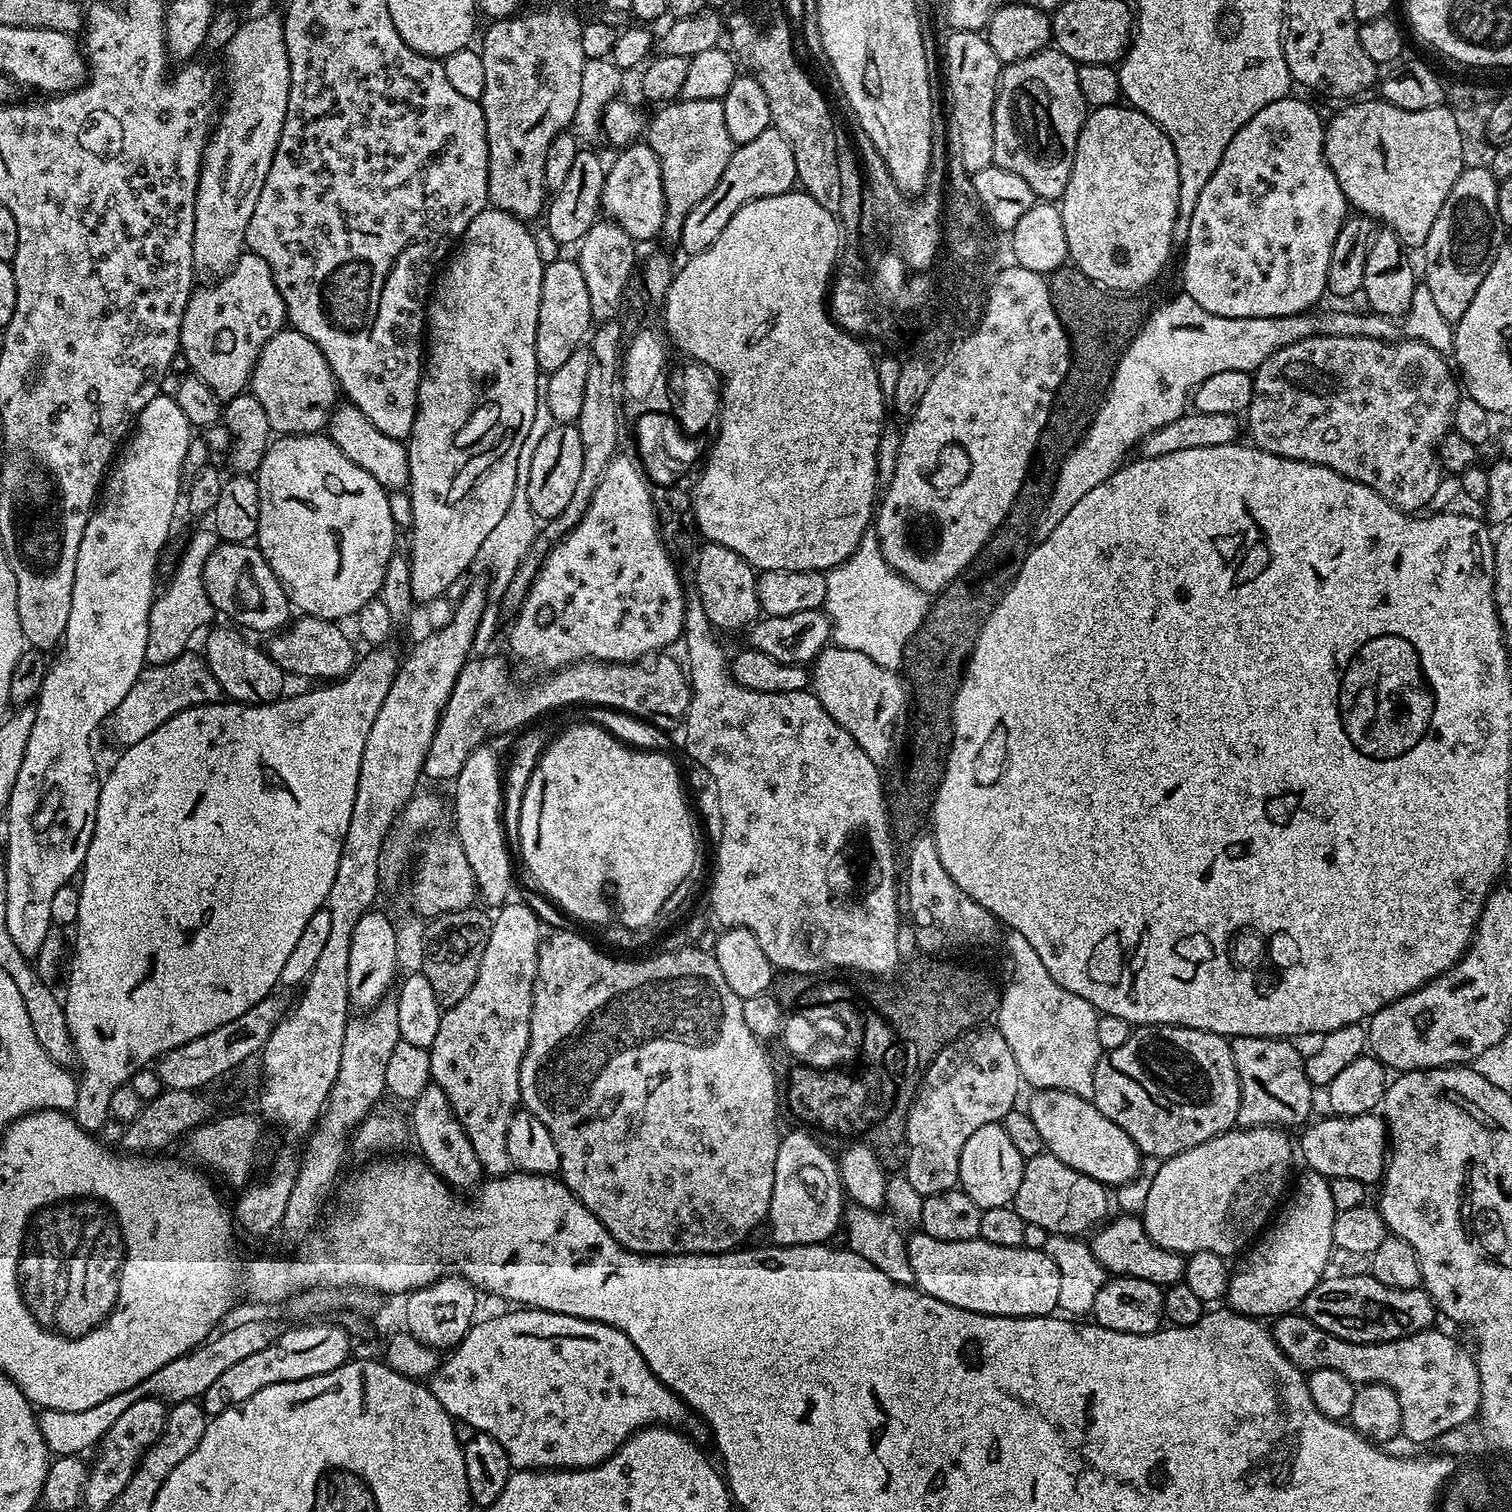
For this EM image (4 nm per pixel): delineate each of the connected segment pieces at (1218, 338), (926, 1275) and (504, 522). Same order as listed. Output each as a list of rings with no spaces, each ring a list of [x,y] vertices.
[[[1419,283],[1414,292],[1414,298],[1411,299],[1411,308],[1408,311],[1407,315],[1403,317],[1402,324],[1404,324],[1401,330],[1398,328],[1399,324],[1395,319],[1391,317],[1378,315],[1373,312],[1365,312],[1362,314],[1360,312],[1344,312],[1342,310],[1322,310],[1323,308],[1318,308],[1315,310],[1309,310],[1306,312],[1300,312],[1298,315],[1288,315],[1281,316],[1279,320],[1271,321],[1270,326],[1253,326],[1248,322],[1241,322],[1235,320],[1234,318],[1222,318],[1221,316],[1215,316],[1210,314],[1206,310],[1202,310],[1202,306],[1198,306],[1198,302],[1194,302],[1194,298],[1185,296],[1183,294],[1177,295],[1177,300],[1172,300],[1169,304],[1164,304],[1156,313],[1149,315],[1145,319],[1144,323],[1140,326],[1140,331],[1137,332],[1136,337],[1128,343],[1128,348],[1124,352],[1123,358],[1118,362],[1116,367],[1116,373],[1112,379],[1112,386],[1108,390],[1107,397],[1104,401],[1104,405],[1098,410],[1098,414],[1094,419],[1092,419],[1092,425],[1088,428],[1088,433],[1076,443],[1076,448],[1073,452],[1069,454],[1062,462],[1060,467],[1060,473],[1056,476],[1056,481],[1052,487],[1052,496],[1048,499],[1047,505],[1042,513],[1042,517],[1035,523],[1034,532],[1037,537],[1043,538],[1048,535],[1050,530],[1054,530],[1054,526],[1058,522],[1062,522],[1062,518],[1066,518],[1066,514],[1070,514],[1070,509],[1075,506],[1081,499],[1082,494],[1090,494],[1090,490],[1094,490],[1094,486],[1098,486],[1098,482],[1106,482],[1106,478],[1110,478],[1110,474],[1114,474],[1116,469],[1121,467],[1125,463],[1128,451],[1135,449],[1139,445],[1141,440],[1145,440],[1148,435],[1150,435],[1154,430],[1158,430],[1162,426],[1166,426],[1168,422],[1174,422],[1176,418],[1184,415],[1186,409],[1190,404],[1190,397],[1196,387],[1199,386],[1202,382],[1206,382],[1206,378],[1210,378],[1210,374],[1222,374],[1222,370],[1242,370],[1243,372],[1255,373],[1255,370],[1258,366],[1262,366],[1262,362],[1266,362],[1266,358],[1270,358],[1270,354],[1274,354],[1278,348],[1284,347],[1286,344],[1293,344],[1299,340],[1305,340],[1308,336],[1336,336],[1336,337],[1368,337],[1374,338],[1378,341],[1386,341],[1388,343],[1396,343],[1403,335],[1407,339],[1411,340],[1421,340],[1424,343],[1431,346],[1432,349],[1436,349],[1439,352],[1445,354],[1452,352],[1453,338],[1455,336],[1455,331],[1451,321],[1444,319],[1441,313],[1439,313],[1438,306],[1435,305],[1433,296],[1431,296],[1430,288],[1425,283]]]
[[[916,1230],[913,1236],[907,1237],[908,1241],[908,1257],[910,1258],[910,1270],[914,1270],[914,1284],[921,1292],[925,1292],[927,1296],[938,1298],[942,1302],[946,1302],[950,1306],[958,1306],[962,1310],[970,1310],[978,1314],[990,1314],[991,1316],[1051,1316],[1058,1309],[1058,1266],[1054,1266],[1054,1258],[1047,1256],[1043,1250],[1038,1248],[1010,1246],[994,1246],[990,1242],[979,1238],[967,1240],[966,1242],[942,1242],[938,1238],[930,1238],[930,1234],[926,1234],[922,1230]]]
[[[537,379],[534,422],[530,426],[530,434],[526,434],[526,442],[522,442],[522,451],[518,454],[518,478],[514,486],[514,498],[510,498],[510,506],[506,510],[506,515],[498,521],[498,526],[490,530],[490,538],[482,542],[482,550],[479,554],[479,559],[488,560],[489,566],[492,567],[492,586],[498,594],[502,594],[510,584],[510,580],[514,578],[519,564],[532,549],[538,533],[538,517],[534,514],[534,510],[530,510],[530,498],[526,498],[526,485],[530,483],[530,462],[534,459],[534,450],[538,442],[542,442],[546,430],[550,430],[554,423],[550,406],[546,406],[547,385],[547,379]]]

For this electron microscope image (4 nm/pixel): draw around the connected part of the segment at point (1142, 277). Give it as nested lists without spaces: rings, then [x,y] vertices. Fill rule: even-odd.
[[[1117,102],[1105,108],[1092,108],[1088,117],[1084,120],[1082,130],[1078,134],[1078,146],[1074,150],[1074,166],[1070,170],[1070,182],[1066,182],[1066,190],[1058,201],[1058,207],[1062,214],[1062,226],[1066,230],[1066,242],[1071,263],[1080,269],[1097,284],[1117,293],[1136,294],[1139,288],[1152,284],[1160,276],[1160,271],[1168,264],[1168,255],[1172,252],[1172,231],[1178,221],[1178,158],[1174,154],[1174,146],[1170,138],[1161,128],[1146,114],[1142,114],[1137,108],[1125,106]]]

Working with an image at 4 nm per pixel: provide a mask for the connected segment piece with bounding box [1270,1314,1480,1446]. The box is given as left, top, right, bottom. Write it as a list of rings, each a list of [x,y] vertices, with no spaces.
[[[1283,1314],[1275,1317],[1270,1331],[1276,1340],[1276,1345],[1294,1362],[1297,1368],[1305,1373],[1313,1372],[1319,1368],[1338,1370],[1338,1374],[1344,1374],[1352,1383],[1361,1384],[1385,1384],[1394,1390],[1398,1398],[1398,1406],[1402,1410],[1402,1422],[1400,1431],[1403,1439],[1413,1440],[1416,1444],[1431,1445],[1434,1438],[1447,1431],[1454,1430],[1467,1420],[1473,1419],[1480,1410],[1480,1375],[1476,1369],[1476,1362],[1471,1351],[1468,1352],[1452,1336],[1444,1332],[1429,1330],[1427,1332],[1415,1332],[1409,1336],[1403,1336],[1390,1342],[1381,1344],[1355,1344],[1349,1340],[1338,1338],[1322,1326],[1314,1326],[1314,1322],[1307,1320],[1302,1314]]]

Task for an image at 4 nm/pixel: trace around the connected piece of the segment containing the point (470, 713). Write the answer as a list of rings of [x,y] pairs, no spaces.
[[[495,654],[470,658],[454,682],[452,697],[440,715],[436,726],[434,742],[424,755],[423,775],[432,780],[455,781],[456,775],[466,766],[466,758],[474,754],[480,744],[485,743],[499,728],[516,724],[527,716],[560,708],[563,704],[586,704],[615,708],[638,719],[648,720],[657,727],[672,730],[683,721],[690,706],[692,685],[688,673],[669,654],[653,654],[635,662],[609,662],[607,660],[578,660],[559,670],[553,671],[552,684],[540,684],[525,694],[524,700],[516,693],[504,660]]]

